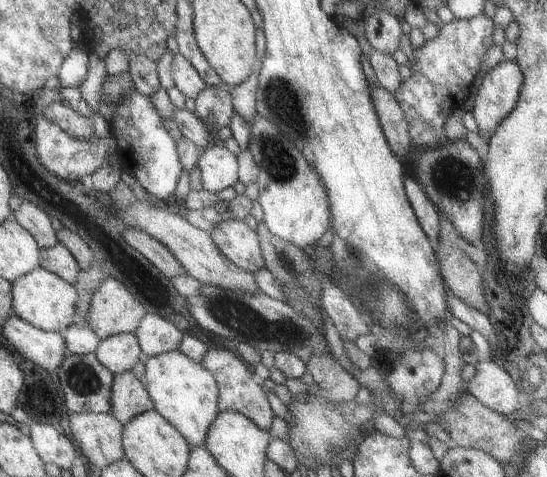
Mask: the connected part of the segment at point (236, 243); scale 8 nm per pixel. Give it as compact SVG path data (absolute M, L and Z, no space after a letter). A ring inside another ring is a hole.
M225 220L208 231L217 249L239 269L258 275L264 267L258 233L245 220Z

